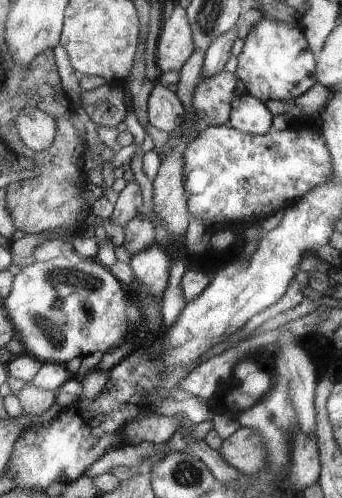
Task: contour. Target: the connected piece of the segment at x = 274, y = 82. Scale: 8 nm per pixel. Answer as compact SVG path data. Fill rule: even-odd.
M264 16L244 38L242 52L237 57L235 72L244 83L246 93L264 103L267 100L293 100L303 96L318 83L317 57L300 23L294 25Z

